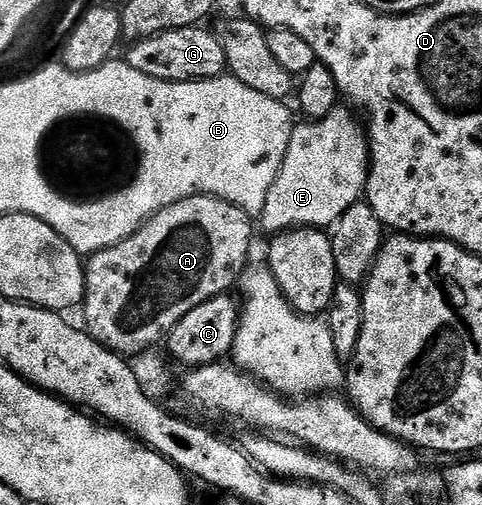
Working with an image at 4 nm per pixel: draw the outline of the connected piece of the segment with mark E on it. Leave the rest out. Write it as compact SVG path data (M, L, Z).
M339 106L319 120L295 123L284 162L276 182L272 182L272 190L268 190L268 202L264 202L264 210L260 214L264 231L277 234L287 232L289 228L326 230L336 225L351 206L363 199L366 179L370 173L370 146L363 125L358 125L350 115L352 112L349 107Z

